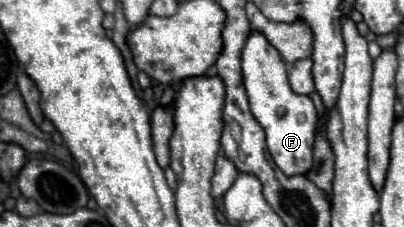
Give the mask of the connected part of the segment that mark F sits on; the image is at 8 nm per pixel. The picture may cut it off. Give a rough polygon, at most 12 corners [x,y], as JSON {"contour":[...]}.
{"contour":[[256,29],[242,51],[250,111],[284,175],[308,173],[318,125]]}

